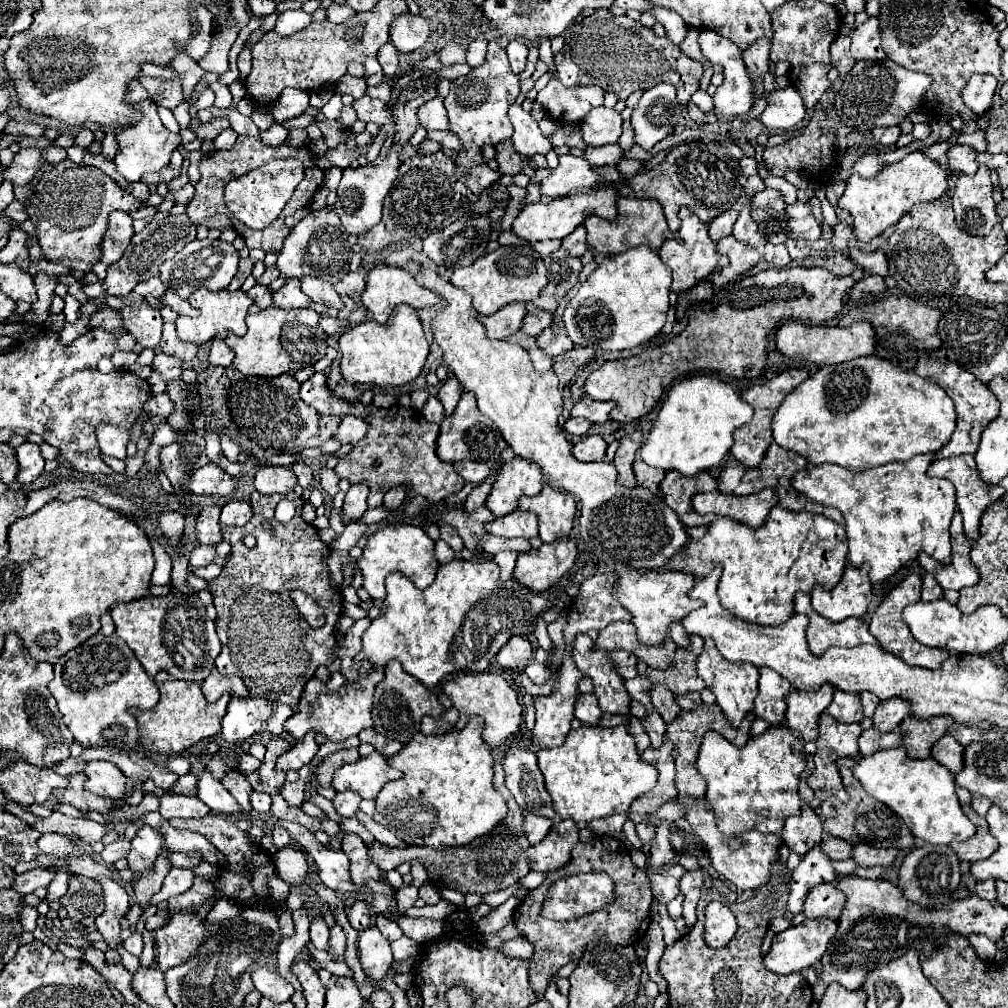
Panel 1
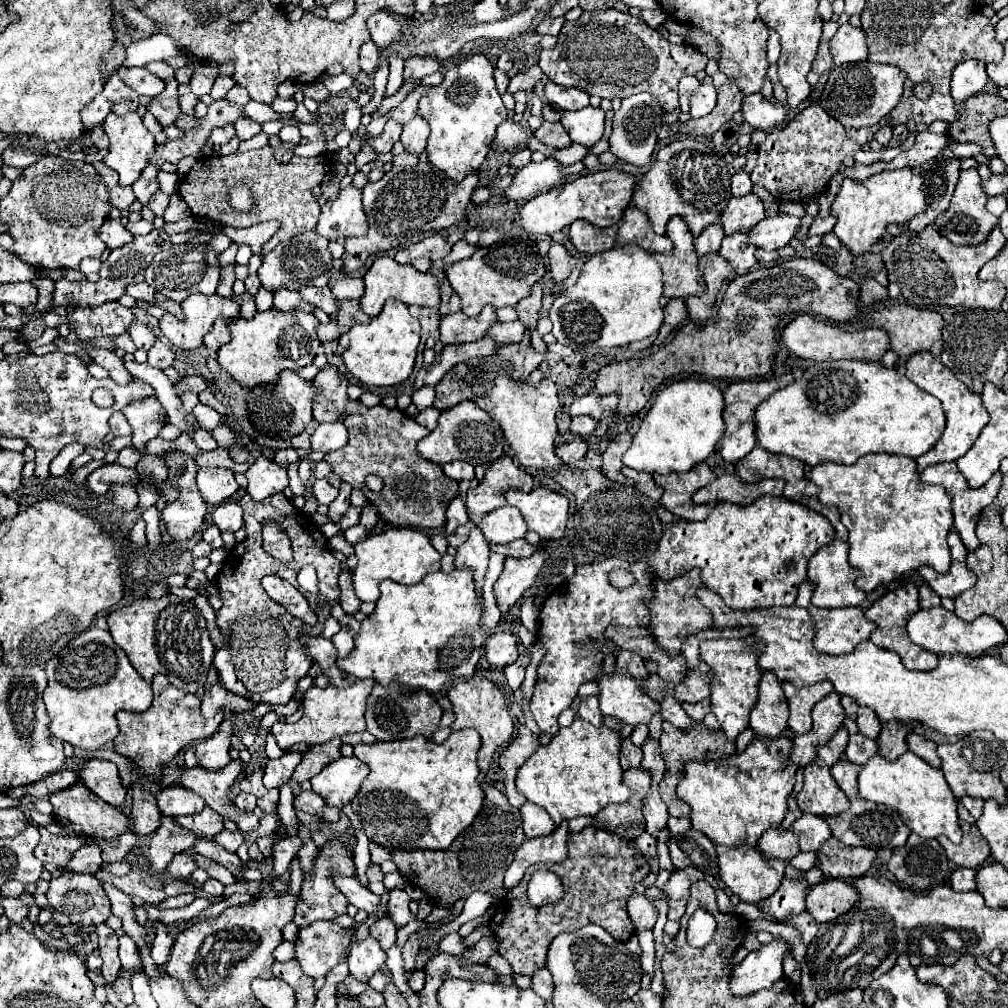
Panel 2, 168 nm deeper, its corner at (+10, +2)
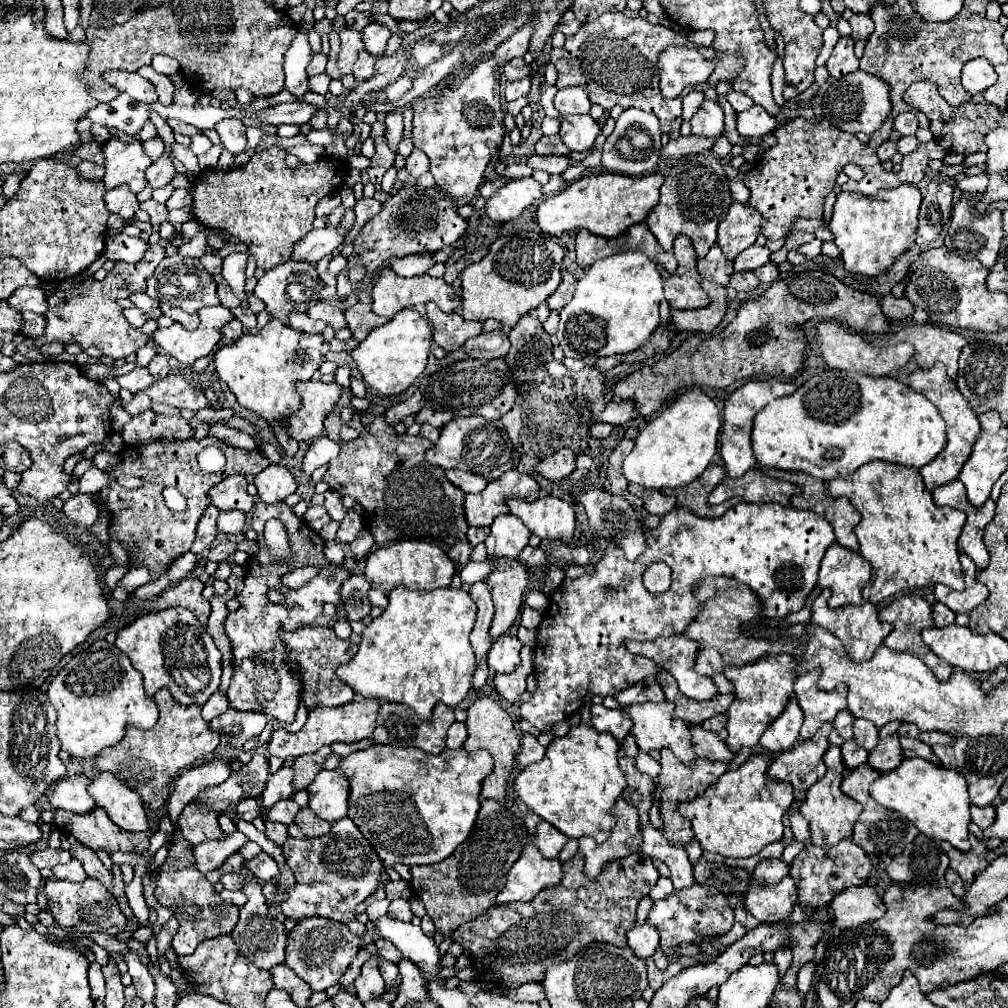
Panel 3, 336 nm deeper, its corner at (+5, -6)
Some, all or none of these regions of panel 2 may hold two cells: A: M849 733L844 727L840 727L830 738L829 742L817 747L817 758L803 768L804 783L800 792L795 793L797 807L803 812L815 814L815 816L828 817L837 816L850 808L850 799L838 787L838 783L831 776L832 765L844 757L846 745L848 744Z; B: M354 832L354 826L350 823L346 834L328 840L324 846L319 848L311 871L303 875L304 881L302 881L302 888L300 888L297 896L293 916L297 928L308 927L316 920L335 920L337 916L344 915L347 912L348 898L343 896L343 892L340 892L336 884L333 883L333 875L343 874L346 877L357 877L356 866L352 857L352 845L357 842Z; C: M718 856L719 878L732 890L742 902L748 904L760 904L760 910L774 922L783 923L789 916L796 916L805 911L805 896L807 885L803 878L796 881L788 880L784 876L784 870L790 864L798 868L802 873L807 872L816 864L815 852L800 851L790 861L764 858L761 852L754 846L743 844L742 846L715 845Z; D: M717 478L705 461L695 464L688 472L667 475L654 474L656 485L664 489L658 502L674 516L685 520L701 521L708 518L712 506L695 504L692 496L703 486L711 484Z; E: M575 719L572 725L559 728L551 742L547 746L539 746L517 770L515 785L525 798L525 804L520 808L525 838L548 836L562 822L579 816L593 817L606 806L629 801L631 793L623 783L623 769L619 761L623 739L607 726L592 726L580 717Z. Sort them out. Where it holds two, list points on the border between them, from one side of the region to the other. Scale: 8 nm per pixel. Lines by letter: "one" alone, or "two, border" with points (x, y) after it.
A: one
B: one
C: two, border (785, 877), (779, 883), (779, 886), (760, 902)
D: one
E: two, border (525, 801), (529, 800), (539, 805), (556, 825)

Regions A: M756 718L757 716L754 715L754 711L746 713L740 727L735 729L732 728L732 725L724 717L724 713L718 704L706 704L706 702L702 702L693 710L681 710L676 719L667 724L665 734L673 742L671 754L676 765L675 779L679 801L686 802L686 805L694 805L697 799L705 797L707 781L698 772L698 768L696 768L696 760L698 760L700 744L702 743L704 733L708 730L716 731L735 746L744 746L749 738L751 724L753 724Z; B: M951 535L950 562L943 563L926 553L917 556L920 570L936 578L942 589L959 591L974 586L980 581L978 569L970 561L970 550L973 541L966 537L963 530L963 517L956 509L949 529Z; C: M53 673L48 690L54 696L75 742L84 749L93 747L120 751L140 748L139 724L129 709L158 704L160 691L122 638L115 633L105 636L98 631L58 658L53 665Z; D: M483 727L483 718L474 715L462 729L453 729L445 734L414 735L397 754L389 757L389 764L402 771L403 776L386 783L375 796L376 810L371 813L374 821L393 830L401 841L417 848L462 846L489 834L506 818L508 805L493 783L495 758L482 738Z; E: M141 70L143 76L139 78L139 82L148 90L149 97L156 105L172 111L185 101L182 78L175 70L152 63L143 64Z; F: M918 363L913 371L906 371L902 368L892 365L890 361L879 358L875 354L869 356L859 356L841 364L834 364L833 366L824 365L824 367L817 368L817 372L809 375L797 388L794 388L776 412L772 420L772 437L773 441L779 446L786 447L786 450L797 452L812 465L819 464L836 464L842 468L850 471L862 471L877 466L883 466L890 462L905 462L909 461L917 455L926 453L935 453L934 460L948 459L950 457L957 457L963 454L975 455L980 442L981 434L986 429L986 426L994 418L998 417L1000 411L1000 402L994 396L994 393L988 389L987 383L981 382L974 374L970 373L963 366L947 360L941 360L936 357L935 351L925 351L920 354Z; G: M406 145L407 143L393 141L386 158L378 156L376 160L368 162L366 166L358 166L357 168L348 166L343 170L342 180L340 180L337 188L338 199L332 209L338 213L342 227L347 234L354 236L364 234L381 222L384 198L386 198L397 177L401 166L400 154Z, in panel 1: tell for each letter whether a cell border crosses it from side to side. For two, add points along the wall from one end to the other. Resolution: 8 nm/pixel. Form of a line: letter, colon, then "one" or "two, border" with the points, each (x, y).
A: one
B: one
C: one
D: one
E: one
F: two, border (913, 371), (939, 385), (954, 406), (956, 425), (949, 440), (934, 452)
G: one

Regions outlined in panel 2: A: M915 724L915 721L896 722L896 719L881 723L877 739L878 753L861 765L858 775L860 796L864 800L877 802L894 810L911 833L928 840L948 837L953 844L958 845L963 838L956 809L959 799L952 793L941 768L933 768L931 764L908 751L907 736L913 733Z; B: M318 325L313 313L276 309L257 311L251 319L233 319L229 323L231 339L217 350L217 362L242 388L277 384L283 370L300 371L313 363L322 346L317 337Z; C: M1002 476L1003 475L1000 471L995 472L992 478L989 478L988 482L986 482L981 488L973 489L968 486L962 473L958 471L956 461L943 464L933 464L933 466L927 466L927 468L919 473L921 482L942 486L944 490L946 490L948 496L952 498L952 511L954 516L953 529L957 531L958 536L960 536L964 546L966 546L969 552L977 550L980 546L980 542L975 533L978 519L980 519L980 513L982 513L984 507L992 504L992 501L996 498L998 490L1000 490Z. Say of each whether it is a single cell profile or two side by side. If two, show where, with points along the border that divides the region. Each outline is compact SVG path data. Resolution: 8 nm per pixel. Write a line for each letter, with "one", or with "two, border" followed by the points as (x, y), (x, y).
A: two, border (907, 751), (904, 751), (893, 760), (888, 760), (877, 753)
B: one
C: one

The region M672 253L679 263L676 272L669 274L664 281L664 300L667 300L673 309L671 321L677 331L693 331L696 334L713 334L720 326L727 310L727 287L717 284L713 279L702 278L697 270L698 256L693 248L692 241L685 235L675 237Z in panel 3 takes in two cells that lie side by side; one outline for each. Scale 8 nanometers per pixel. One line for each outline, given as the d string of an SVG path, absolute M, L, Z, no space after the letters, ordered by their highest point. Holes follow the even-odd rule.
M685 235L675 237L672 253L679 263L676 272L664 281L664 300L673 310L686 311L704 308L710 303L701 284L702 276L697 270L698 256L692 241Z
M702 278L703 291L709 296L710 303L704 308L686 311L672 310L671 321L677 331L693 331L696 334L713 334L720 326L727 310L727 287L717 284L713 279Z

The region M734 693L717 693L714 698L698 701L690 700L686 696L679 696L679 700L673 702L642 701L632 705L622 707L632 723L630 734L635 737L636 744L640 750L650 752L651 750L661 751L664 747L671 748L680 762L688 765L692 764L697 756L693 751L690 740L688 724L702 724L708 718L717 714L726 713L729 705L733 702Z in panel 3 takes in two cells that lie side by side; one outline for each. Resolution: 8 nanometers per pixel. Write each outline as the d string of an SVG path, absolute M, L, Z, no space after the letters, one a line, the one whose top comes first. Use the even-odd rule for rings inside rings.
M717 693L714 698L703 701L679 696L679 700L675 700L674 715L688 724L702 724L708 718L726 713L733 699L734 693Z
M667 700L661 702L642 701L642 703L626 705L621 709L625 711L626 715L629 715L632 723L630 734L635 737L640 750L649 753L651 750L661 751L662 748L669 747L678 756L680 762L685 765L692 764L697 759L691 744L688 723L675 717L673 702L667 702Z

